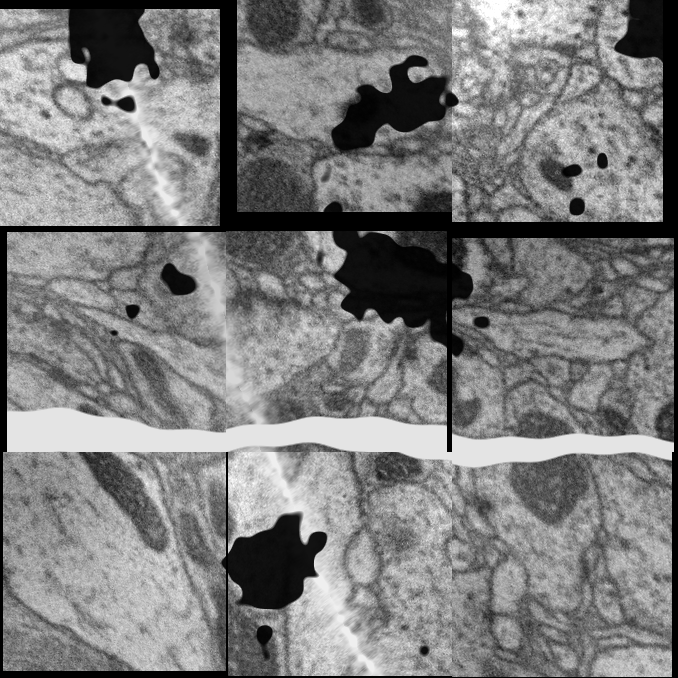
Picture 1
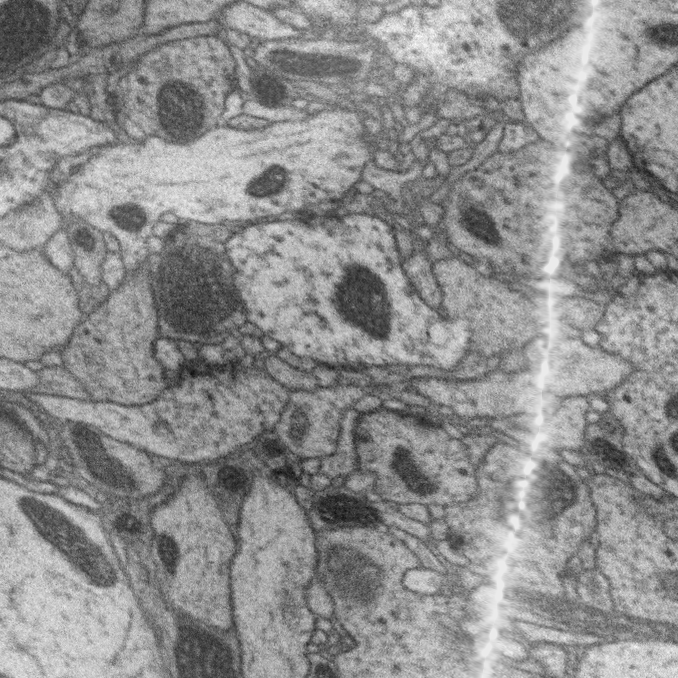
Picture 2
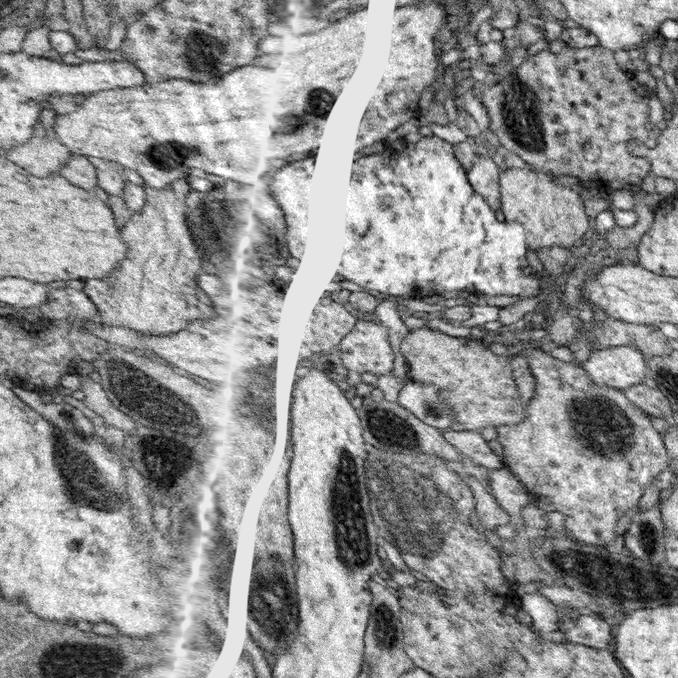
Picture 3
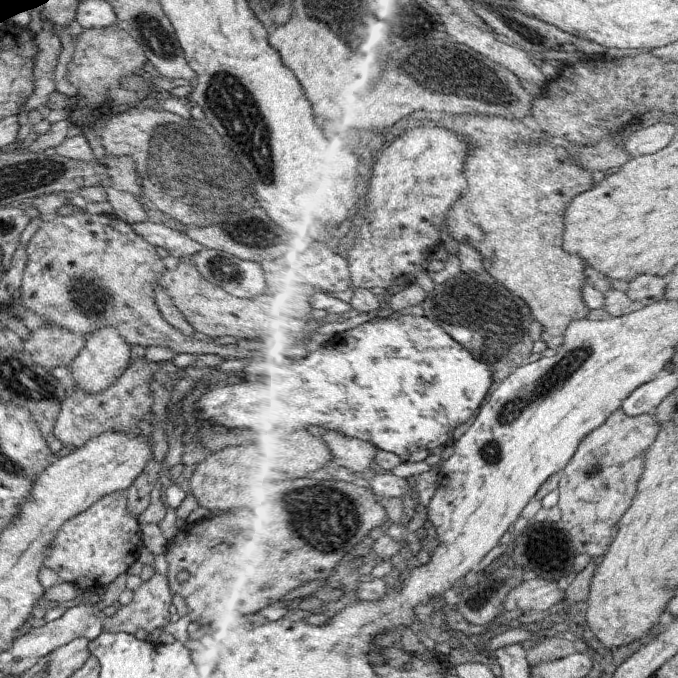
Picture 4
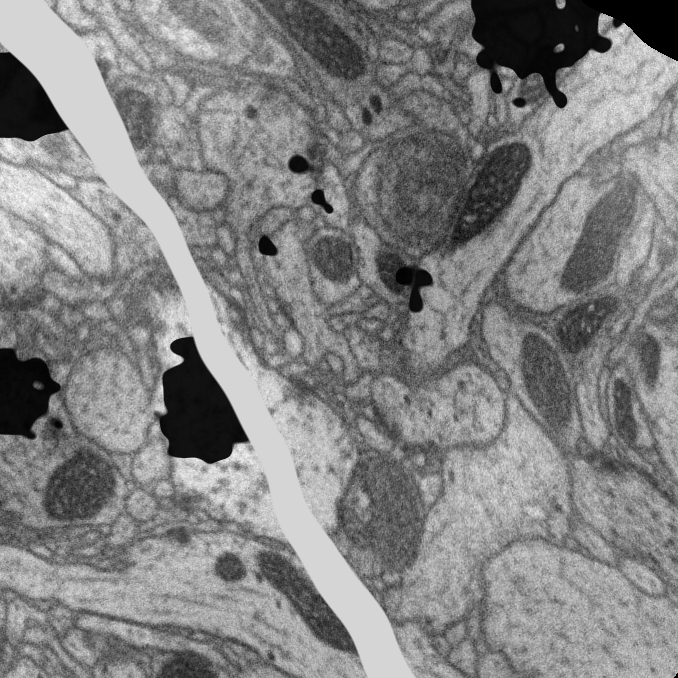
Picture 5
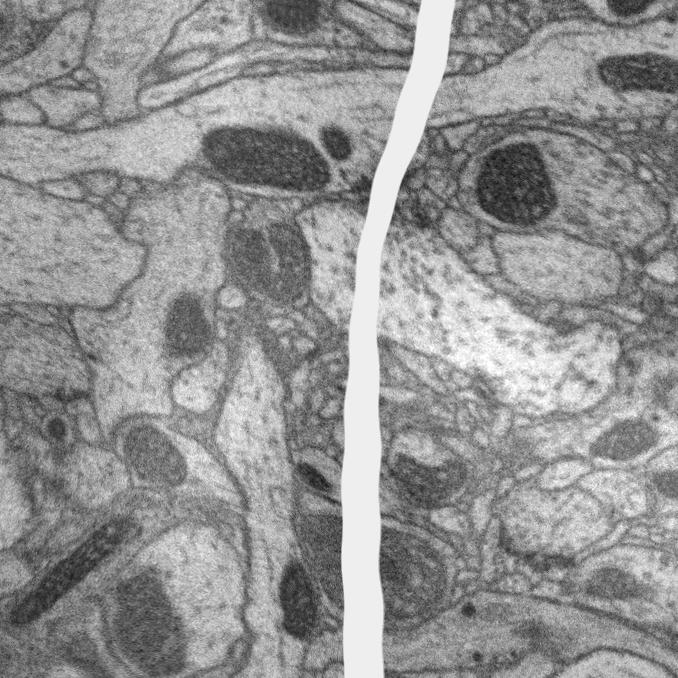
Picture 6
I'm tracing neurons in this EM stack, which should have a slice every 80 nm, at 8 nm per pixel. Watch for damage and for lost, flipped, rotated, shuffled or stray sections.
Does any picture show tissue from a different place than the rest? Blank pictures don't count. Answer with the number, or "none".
none

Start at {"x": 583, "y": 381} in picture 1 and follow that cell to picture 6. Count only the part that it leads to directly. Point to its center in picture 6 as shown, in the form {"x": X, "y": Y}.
{"x": 561, "y": 474}

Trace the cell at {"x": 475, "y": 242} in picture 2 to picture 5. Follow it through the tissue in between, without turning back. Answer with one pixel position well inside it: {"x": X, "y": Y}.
{"x": 42, "y": 489}

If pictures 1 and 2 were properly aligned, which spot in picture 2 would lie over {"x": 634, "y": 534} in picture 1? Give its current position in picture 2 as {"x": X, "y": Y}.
{"x": 631, "y": 538}

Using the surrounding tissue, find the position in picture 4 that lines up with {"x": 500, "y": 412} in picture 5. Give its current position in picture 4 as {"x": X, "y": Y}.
{"x": 448, "y": 142}

